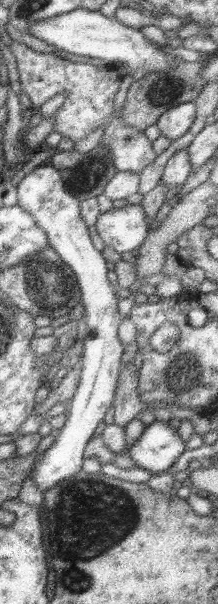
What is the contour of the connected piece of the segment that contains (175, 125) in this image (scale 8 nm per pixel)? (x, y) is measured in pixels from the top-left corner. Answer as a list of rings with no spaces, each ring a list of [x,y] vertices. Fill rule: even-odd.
[[[194,101],[181,102],[163,112],[156,120],[156,126],[160,135],[173,141],[186,133],[194,117]]]

